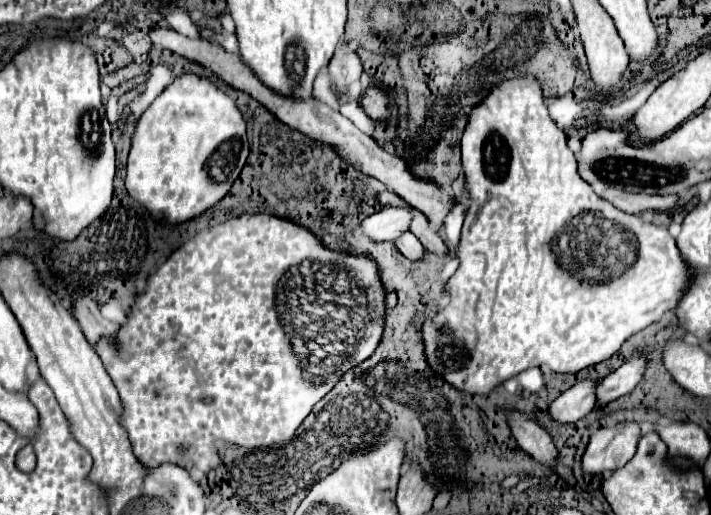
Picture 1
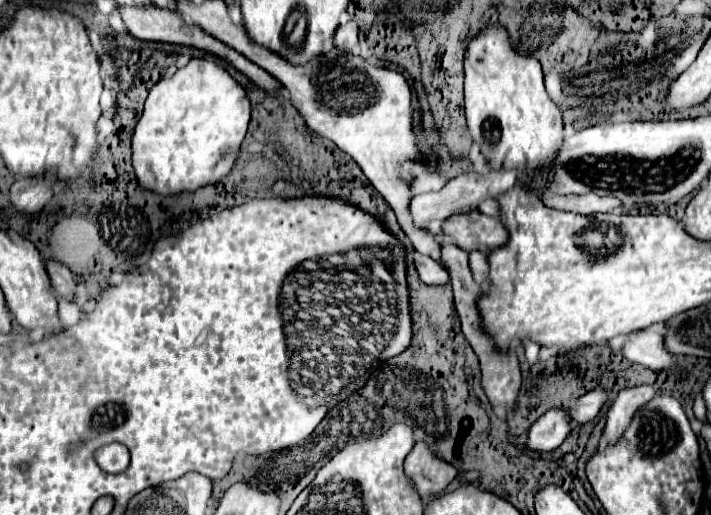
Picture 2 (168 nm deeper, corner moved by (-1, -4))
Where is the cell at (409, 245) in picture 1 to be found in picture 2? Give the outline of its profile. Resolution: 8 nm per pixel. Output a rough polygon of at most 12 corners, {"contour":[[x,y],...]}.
{"contour":[[415,251],[415,269],[423,283],[441,285],[449,273],[441,263]]}

